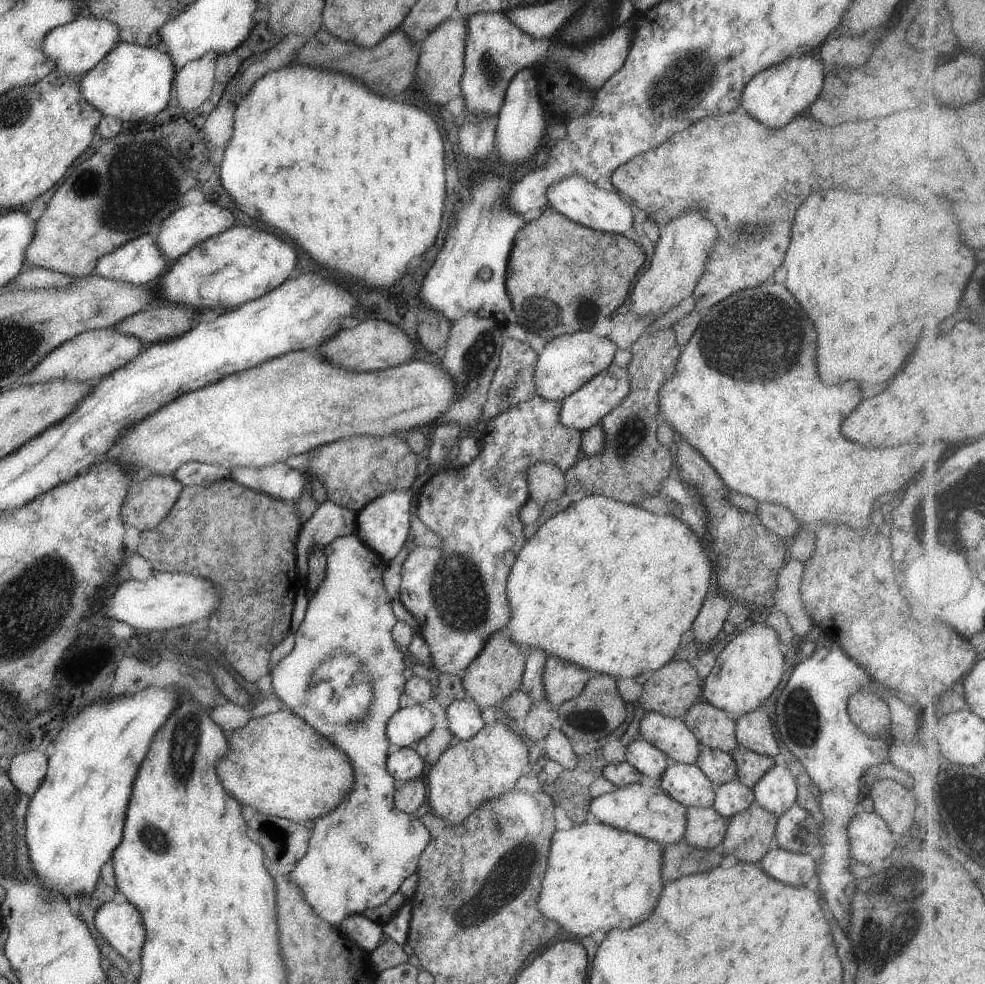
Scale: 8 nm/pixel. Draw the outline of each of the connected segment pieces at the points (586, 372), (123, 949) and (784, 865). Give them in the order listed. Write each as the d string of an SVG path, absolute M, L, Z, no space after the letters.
M587 329L553 337L545 342L540 354L536 356L532 373L536 394L544 399L561 402L592 376L607 368L616 350L616 346L607 337L594 335Z
M113 901L103 903L94 914L94 925L97 932L102 936L104 943L110 945L117 954L121 954L127 962L137 962L141 954L143 944L143 924L137 909L130 903L115 904Z
M771 847L757 865L767 876L794 887L811 886L816 874L810 854L792 853L779 847Z

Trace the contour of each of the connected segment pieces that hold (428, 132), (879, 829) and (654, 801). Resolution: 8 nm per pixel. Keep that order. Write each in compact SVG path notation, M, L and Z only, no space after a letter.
M287 64L284 67L267 71L250 87L248 93L233 110L232 135L228 140L219 165L222 187L234 200L234 204L249 218L261 220L299 244L311 258L323 268L337 270L335 278L347 276L353 280L363 280L365 286L375 290L387 290L405 274L407 264L413 256L423 254L439 232L441 208L446 195L445 174L443 174L443 142L439 137L437 125L424 111L414 106L395 102L379 93L372 93L365 85L351 77L333 73L326 69L317 69L299 64Z
M858 808L854 812L847 825L846 833L849 839L848 851L851 858L869 866L873 866L873 860L885 858L891 852L891 848L894 848L896 842L900 841L900 839L893 838L885 821L874 810L866 812L862 808Z
M640 783L617 787L613 792L592 798L588 812L597 823L632 832L661 846L681 842L686 823L686 808L682 804L673 800L661 787L648 787Z

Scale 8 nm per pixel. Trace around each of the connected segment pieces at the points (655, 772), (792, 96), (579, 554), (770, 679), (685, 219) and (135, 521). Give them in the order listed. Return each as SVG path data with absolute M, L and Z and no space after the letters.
M639 736L626 747L624 757L626 763L639 771L643 777L654 781L658 780L670 763L663 752Z
M815 52L786 58L751 77L742 90L738 110L756 118L767 128L781 128L795 115L805 113L805 109L819 94L824 76L824 66Z
M585 495L578 501L572 502L567 508L545 519L539 528L536 528L531 538L528 538L518 550L506 578L505 594L510 615L501 632L525 652L541 649L547 656L557 657L563 662L580 666L588 671L603 673L615 679L634 677L646 670L654 671L671 660L687 640L692 620L697 616L707 588L711 584L713 566L711 566L711 559L707 560L707 556L703 554L701 546L695 534L679 521L674 509L667 515L658 516L645 511L640 506L620 503L603 495Z
M754 623L739 632L715 657L715 664L702 681L701 699L738 717L763 705L783 674L783 652L778 634L763 623Z
M688 209L661 226L649 268L637 278L631 290L629 312L637 317L658 318L690 296L716 238L714 224L703 220L698 209Z
M149 474L139 477L127 489L120 508L123 524L150 531L171 510L183 488L172 476Z

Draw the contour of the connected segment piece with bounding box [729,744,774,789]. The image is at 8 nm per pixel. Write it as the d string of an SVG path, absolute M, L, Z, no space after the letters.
M739 744L729 753L736 766L735 780L750 789L774 765L771 757L747 750Z

